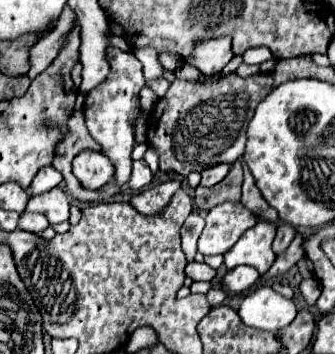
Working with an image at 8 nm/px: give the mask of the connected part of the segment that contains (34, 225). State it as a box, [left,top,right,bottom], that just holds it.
[18,212,50,234]

